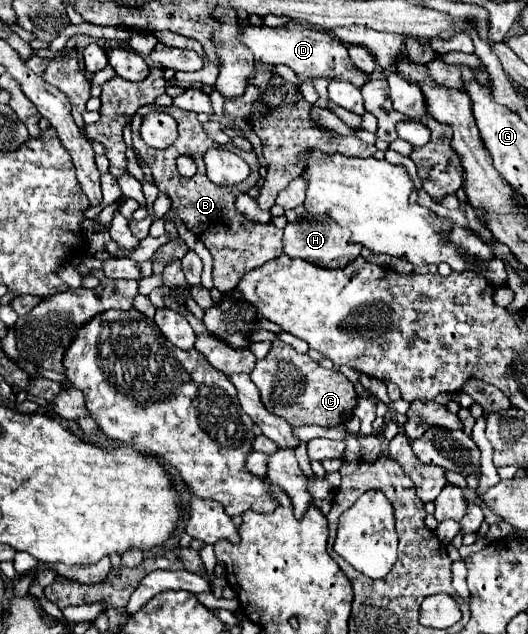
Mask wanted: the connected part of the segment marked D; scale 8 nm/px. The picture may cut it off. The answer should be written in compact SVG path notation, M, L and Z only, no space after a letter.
M286 23L280 27L266 27L266 25L244 25L242 31L238 33L238 41L242 45L246 45L254 59L262 65L278 65L284 63L288 65L298 77L302 79L336 79L336 81L350 81L356 87L362 87L364 83L370 81L370 77L366 73L360 73L350 61L348 61L348 49L346 45L342 45L340 41L336 41L334 37L316 31L316 29L308 29L304 25L294 25L294 23Z

